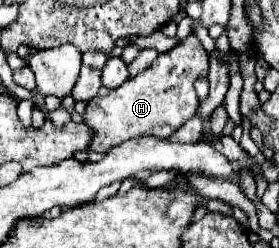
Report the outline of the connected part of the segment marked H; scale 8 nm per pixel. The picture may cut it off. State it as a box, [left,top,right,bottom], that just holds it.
[85,34,209,154]

